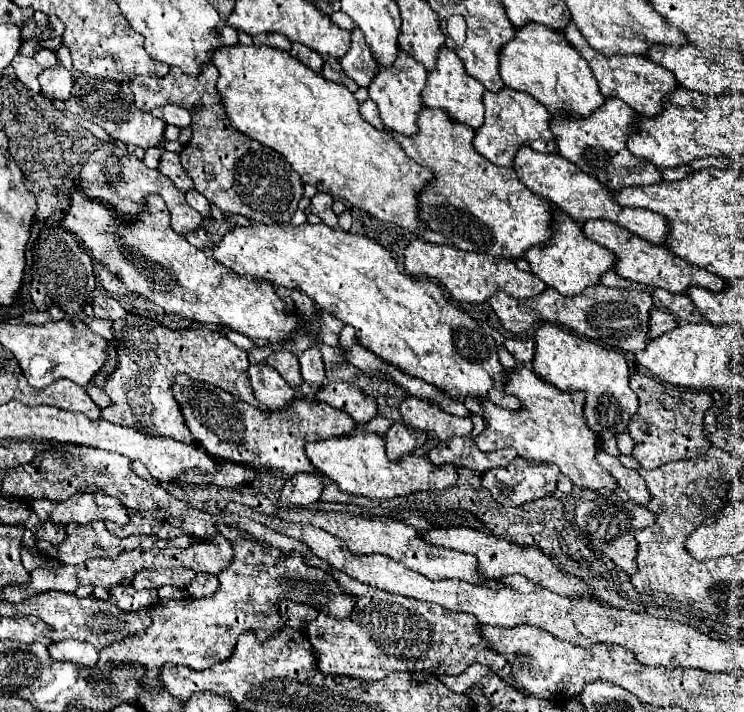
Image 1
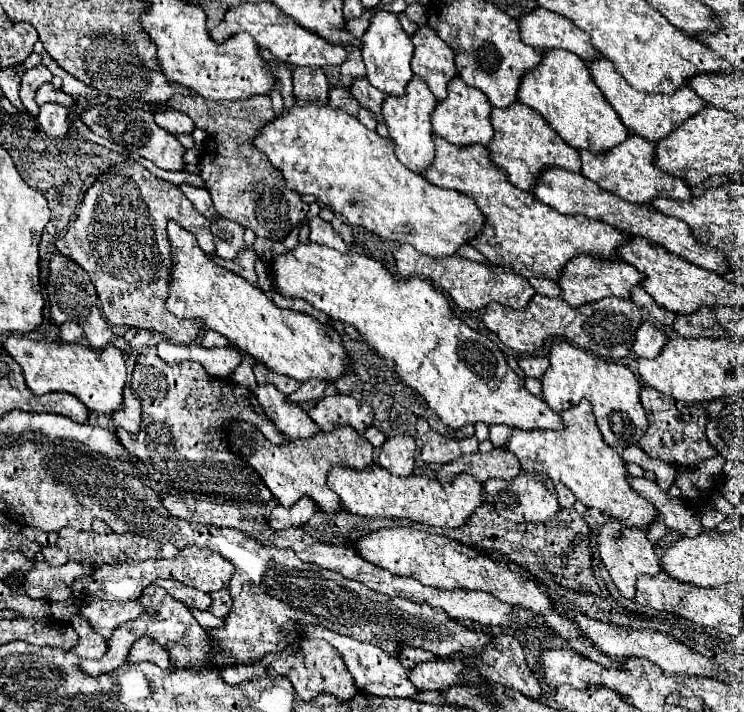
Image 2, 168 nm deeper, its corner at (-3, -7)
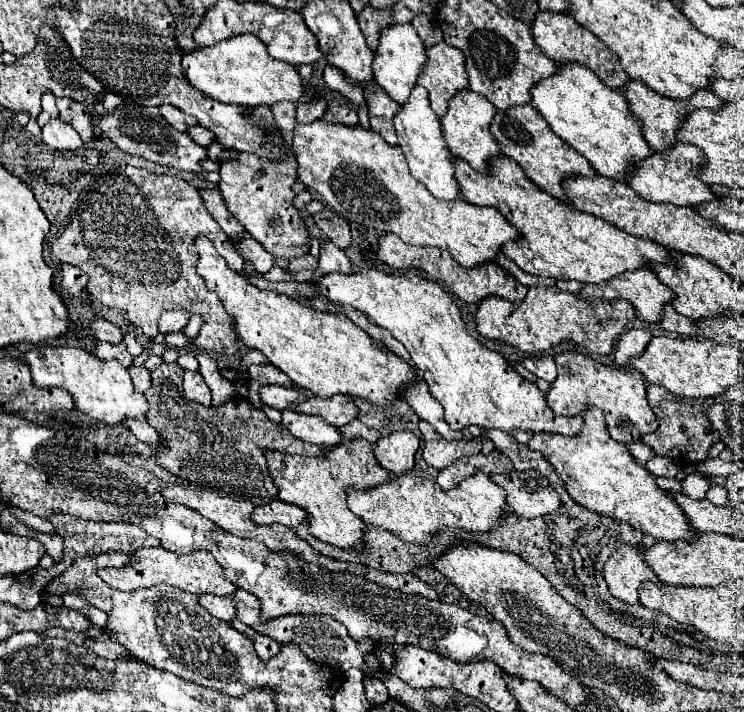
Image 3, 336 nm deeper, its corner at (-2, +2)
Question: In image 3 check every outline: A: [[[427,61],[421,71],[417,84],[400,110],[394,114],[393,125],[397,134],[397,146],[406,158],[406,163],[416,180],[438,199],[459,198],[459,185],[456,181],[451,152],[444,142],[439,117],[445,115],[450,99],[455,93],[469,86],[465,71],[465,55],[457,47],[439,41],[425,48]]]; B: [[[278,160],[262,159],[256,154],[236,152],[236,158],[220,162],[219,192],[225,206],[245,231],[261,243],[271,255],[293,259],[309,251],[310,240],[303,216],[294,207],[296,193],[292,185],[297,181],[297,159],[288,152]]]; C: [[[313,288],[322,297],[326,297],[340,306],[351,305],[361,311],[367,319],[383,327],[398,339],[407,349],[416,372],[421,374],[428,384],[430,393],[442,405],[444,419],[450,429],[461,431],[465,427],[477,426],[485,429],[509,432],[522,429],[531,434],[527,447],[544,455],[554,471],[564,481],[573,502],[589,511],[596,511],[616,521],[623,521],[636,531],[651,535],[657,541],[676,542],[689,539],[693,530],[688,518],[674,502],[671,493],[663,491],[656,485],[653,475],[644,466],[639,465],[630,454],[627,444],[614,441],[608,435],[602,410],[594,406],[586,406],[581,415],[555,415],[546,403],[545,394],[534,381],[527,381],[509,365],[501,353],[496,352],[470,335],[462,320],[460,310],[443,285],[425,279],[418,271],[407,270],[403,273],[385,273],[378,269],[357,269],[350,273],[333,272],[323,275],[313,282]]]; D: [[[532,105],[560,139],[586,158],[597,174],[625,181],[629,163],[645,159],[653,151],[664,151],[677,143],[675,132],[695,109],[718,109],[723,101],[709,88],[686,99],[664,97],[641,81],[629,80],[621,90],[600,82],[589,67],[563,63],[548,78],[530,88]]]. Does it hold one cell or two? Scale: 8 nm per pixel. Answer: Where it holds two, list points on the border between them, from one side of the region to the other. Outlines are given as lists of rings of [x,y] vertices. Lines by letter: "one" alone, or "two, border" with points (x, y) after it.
A: two, border (417, 84), (420, 84), (427, 91), (428, 102), (439, 116)
B: one
C: two, border (581, 415), (582, 424), (578, 432), (570, 436), (540, 431), (532, 431), (530, 433)
D: two, border (621, 90), (620, 92), (629, 110), (641, 125), (643, 139), (653, 150)

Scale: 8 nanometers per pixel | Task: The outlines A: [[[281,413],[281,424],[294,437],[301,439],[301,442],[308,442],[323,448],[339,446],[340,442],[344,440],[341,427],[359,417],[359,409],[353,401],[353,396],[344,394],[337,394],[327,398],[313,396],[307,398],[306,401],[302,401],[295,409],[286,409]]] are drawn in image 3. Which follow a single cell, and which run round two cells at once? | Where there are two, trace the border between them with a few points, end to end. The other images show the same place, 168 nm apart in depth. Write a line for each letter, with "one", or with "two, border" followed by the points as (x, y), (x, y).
A: two, border (293, 409), (300, 413), (319, 416), (340, 430)

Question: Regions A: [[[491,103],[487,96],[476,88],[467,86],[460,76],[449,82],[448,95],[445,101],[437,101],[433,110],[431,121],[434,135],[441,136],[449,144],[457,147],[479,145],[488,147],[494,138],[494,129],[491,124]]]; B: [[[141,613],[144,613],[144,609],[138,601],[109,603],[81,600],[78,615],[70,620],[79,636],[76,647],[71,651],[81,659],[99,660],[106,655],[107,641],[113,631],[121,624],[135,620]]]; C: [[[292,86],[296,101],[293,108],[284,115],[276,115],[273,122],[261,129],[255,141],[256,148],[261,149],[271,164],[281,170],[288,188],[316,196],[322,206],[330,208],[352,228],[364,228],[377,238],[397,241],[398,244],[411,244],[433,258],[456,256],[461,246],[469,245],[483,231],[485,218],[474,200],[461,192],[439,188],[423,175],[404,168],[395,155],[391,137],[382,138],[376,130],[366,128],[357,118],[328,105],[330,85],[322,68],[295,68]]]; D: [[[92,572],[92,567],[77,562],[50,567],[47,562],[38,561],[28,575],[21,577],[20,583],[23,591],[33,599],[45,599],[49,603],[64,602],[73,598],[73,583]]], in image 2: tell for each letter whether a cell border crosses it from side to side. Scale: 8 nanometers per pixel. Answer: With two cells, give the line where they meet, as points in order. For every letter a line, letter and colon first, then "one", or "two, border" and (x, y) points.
A: one
B: two, border (78, 615), (82, 615), (106, 641)
C: two, border (296, 103), (302, 105), (312, 103), (327, 105)
D: one

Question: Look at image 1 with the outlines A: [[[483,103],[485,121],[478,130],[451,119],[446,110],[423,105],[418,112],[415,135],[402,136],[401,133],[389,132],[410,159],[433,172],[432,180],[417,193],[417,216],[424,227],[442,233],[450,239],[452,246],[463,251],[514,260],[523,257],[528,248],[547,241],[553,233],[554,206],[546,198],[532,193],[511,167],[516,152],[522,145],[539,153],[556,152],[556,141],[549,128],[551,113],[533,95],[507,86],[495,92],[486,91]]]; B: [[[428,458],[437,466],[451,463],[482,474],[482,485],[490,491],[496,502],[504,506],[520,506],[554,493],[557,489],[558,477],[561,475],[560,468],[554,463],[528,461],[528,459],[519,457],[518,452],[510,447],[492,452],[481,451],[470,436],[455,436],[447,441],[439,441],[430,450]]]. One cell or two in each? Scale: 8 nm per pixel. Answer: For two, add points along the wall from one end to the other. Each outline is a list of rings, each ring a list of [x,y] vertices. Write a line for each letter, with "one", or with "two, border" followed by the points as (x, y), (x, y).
A: two, border (475, 130), (471, 145), (497, 166), (510, 166)
B: two, border (517, 456), (505, 466), (490, 468), (482, 474)

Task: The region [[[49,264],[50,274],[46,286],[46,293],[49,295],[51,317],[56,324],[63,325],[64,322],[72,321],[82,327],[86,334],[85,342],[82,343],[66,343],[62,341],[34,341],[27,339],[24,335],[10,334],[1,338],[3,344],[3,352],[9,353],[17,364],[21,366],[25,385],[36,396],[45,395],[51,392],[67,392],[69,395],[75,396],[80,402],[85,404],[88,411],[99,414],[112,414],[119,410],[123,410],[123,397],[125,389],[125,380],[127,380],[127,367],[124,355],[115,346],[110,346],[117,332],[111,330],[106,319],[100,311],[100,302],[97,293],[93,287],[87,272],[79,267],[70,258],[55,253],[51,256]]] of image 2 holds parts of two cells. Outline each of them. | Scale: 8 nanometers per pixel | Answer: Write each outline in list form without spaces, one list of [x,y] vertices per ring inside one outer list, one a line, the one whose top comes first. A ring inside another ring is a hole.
[[[59,253],[53,254],[48,264],[50,274],[46,284],[46,293],[49,295],[51,304],[50,318],[59,325],[68,321],[76,322],[86,334],[85,344],[88,344],[92,350],[102,351],[108,348],[117,332],[111,330],[106,319],[102,316],[97,293],[87,272],[73,260],[59,255]]]
[[[20,334],[3,336],[1,341],[3,352],[9,353],[21,366],[25,385],[34,395],[67,392],[85,404],[89,412],[112,414],[123,410],[123,392],[128,369],[119,348],[109,346],[97,351],[92,350],[85,342],[34,341]]]

